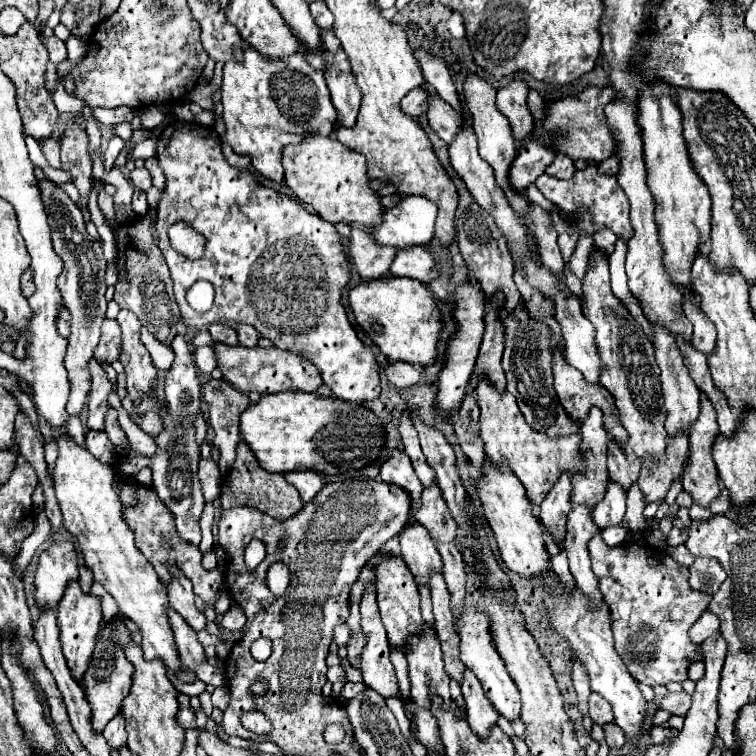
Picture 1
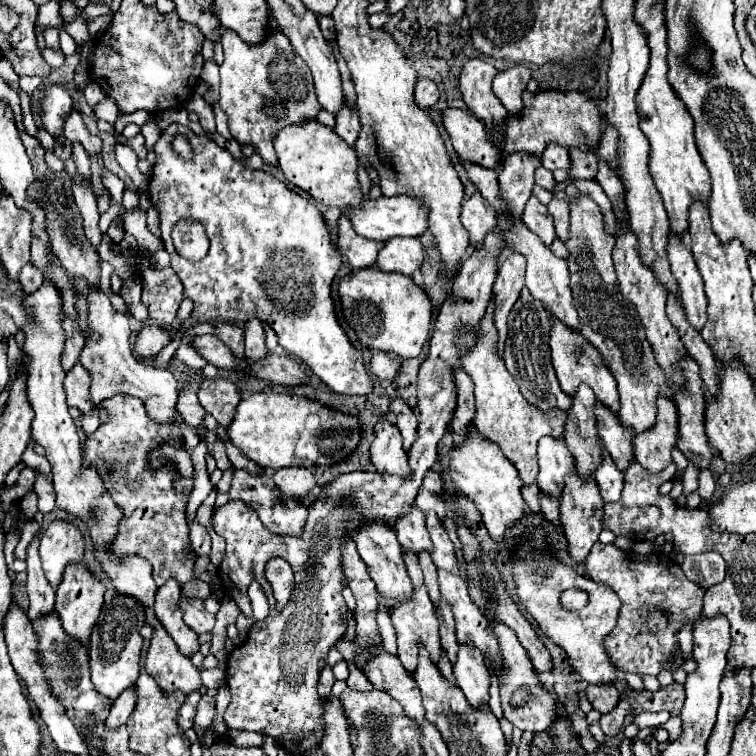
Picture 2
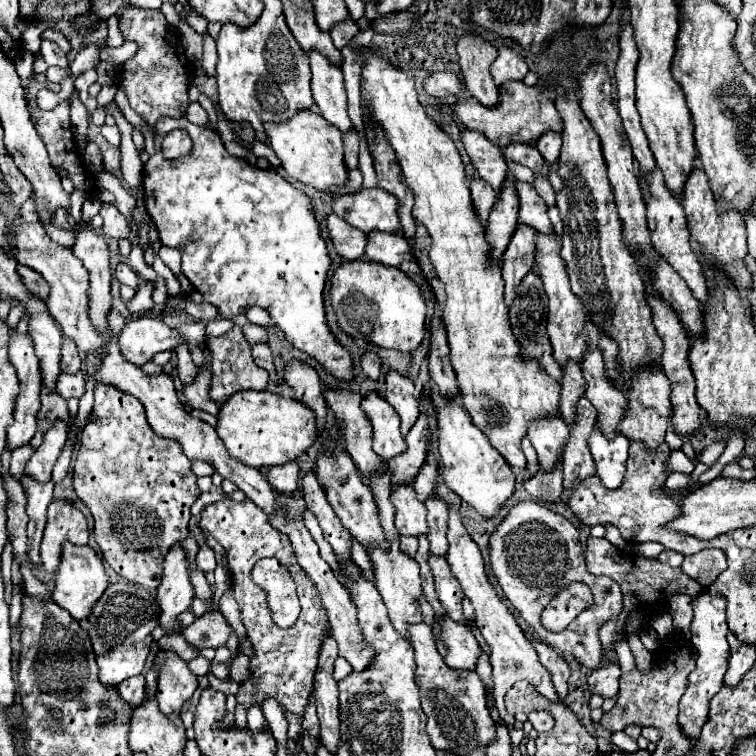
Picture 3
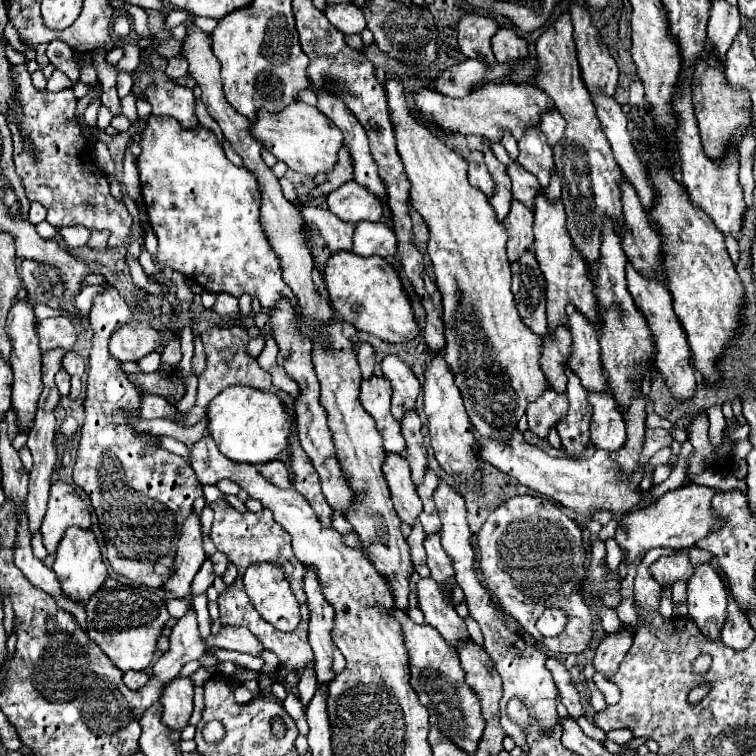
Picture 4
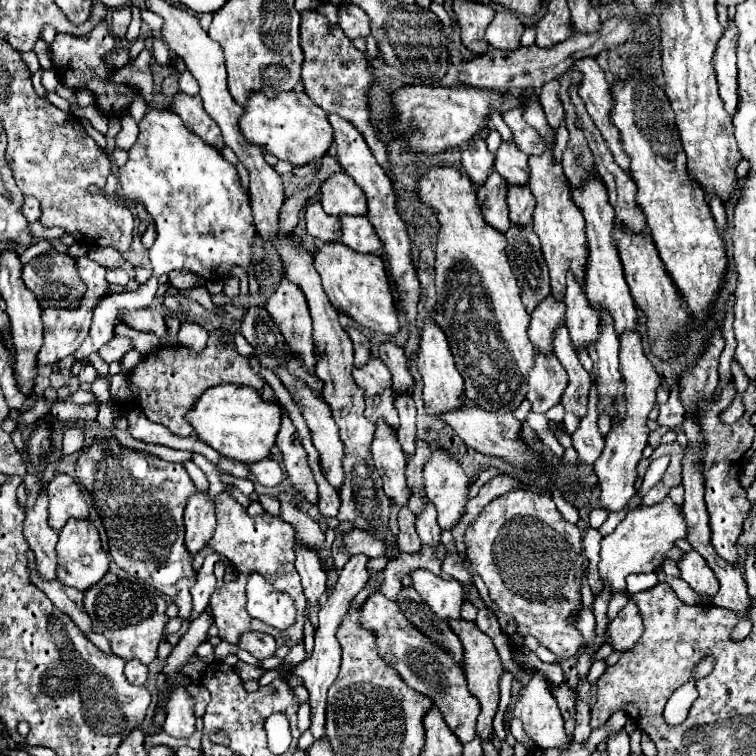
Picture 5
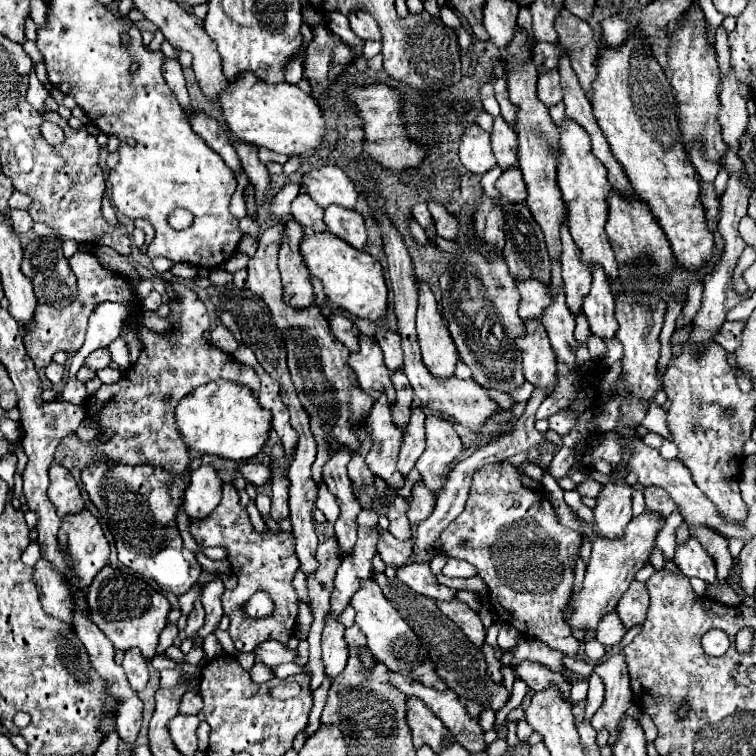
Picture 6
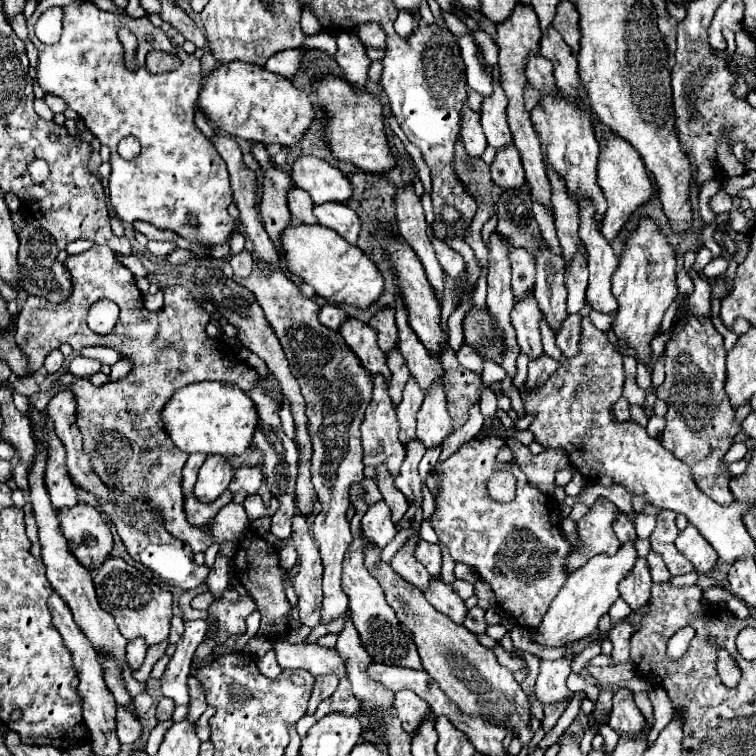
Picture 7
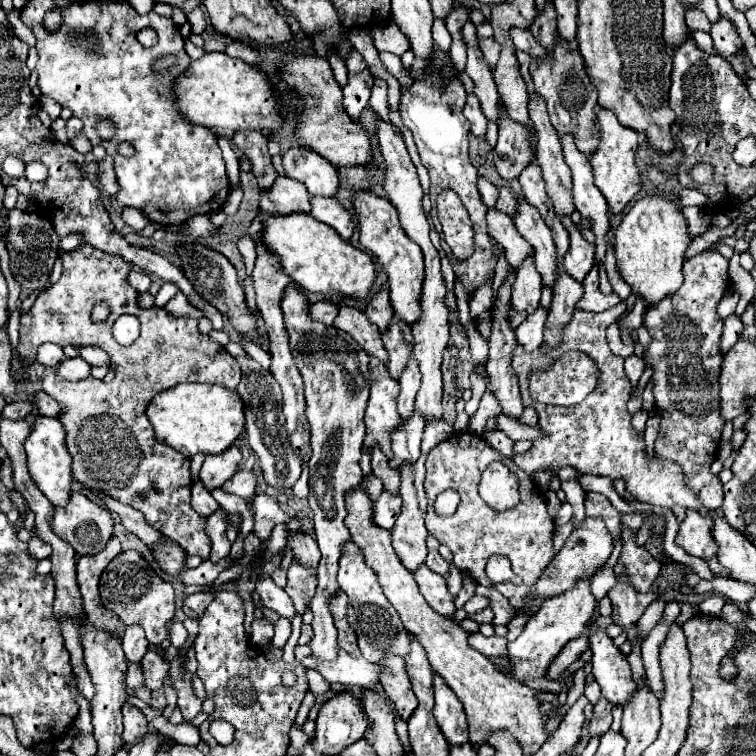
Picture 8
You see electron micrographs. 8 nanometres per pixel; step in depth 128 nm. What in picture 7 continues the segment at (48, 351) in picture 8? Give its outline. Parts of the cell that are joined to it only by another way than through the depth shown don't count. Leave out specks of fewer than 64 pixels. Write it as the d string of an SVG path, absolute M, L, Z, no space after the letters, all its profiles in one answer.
M56 348L56 350L52 350L52 352L46 356L44 368L54 374L54 372L58 372L58 370L62 368L62 364L64 364L64 356L62 356L62 352Z

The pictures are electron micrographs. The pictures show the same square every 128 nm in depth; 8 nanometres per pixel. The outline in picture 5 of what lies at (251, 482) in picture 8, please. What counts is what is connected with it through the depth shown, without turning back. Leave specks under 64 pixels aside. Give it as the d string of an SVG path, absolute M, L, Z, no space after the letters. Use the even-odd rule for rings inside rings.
M193 453L193 462L204 472L209 482L208 495L210 500L214 501L220 492L225 491L226 485L221 481L221 474L216 464L207 460L198 453ZM264 458L264 460L256 462L256 464L250 464L248 468L250 468L254 480L260 482L262 486L276 486L276 484L280 484L282 478L284 478L282 468L280 468L280 464L278 464L276 460Z

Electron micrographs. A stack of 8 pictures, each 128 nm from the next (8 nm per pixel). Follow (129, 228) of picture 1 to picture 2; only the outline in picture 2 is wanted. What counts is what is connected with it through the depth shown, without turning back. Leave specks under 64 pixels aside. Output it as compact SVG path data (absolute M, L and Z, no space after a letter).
M148 268L144 272L142 302L148 308L148 316L152 320L158 320L160 326L166 328L174 322L182 294L184 286L180 284L180 278L176 276L176 272L172 272L172 268Z

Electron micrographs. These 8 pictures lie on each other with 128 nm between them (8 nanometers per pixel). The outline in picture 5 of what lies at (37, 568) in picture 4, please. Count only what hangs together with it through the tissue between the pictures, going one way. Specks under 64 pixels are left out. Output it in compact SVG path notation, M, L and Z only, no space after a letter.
M34 562L28 564L30 574L32 574L32 582L52 600L52 604L62 610L64 614L68 614L72 618L72 622L80 628L82 634L90 634L92 632L92 620L88 620L88 614L84 610L84 592L76 590L76 588L68 588L64 584L60 584L58 580L46 582L40 580L40 576L34 570Z

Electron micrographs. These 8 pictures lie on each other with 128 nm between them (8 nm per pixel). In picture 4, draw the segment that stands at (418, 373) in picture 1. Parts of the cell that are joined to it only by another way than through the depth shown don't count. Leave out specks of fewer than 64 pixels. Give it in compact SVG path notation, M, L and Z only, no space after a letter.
M356 342L356 352L358 352L358 364L362 370L362 376L370 378L374 374L374 366L376 366L374 348L368 342Z

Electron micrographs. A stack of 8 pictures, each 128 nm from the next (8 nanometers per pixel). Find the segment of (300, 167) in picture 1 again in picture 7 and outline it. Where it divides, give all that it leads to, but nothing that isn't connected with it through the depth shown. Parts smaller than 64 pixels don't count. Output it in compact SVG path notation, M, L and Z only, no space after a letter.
M242 60L220 64L206 76L204 88L198 94L198 108L218 130L230 136L280 146L298 144L314 118L310 98L294 88L288 78L272 74L256 64L244 64Z

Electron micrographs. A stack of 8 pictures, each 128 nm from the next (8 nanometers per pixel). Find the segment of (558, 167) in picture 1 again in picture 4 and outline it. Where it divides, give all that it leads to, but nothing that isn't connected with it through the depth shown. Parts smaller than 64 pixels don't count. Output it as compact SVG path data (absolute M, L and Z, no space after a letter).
M552 108L552 112L544 112L544 116L540 118L540 130L546 134L550 146L554 146L562 138L564 128L566 128L564 118L556 108Z

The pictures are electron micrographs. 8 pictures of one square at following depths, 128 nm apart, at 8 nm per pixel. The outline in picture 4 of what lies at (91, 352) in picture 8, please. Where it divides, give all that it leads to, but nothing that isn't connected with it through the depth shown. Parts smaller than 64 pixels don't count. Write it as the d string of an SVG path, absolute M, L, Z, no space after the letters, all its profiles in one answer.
M150 352L148 356L140 358L136 364L140 366L142 372L156 372L158 366L160 366L160 354L158 352Z

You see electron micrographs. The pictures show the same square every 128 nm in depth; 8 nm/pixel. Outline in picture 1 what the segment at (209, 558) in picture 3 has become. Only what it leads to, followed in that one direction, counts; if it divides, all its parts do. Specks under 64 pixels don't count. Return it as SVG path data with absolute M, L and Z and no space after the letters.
M176 336L170 344L170 348L174 350L176 358L172 368L166 374L166 400L168 400L168 408L170 414L166 418L162 418L164 422L164 430L162 434L156 438L158 444L158 452L152 458L144 458L143 455L131 452L126 456L126 460L122 458L118 464L118 468L114 468L116 475L126 478L136 476L140 469L144 467L152 468L152 476L154 476L154 490L158 492L158 496L166 502L166 506L174 512L176 516L176 530L178 534L195 546L199 546L201 541L201 529L199 526L200 516L204 510L204 496L202 496L202 488L200 488L200 480L198 480L198 446L196 446L196 438L194 438L194 426L192 426L192 416L196 412L200 412L200 382L198 382L198 370L192 362L192 352L188 342L184 340L184 336Z

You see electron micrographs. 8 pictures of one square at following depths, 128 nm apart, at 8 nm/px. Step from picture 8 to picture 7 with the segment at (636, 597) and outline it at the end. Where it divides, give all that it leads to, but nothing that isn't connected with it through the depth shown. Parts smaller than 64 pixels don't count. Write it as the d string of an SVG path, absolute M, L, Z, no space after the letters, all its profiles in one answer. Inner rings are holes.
M655 552L648 554L648 565L650 566L650 572L653 582L660 583L670 579L670 573L663 562L662 557ZM630 618L618 620L616 626L612 626L608 630L608 638L614 644L614 650L612 650L614 664L626 662L630 658L630 638L632 638L632 632L636 632L636 628L634 628Z

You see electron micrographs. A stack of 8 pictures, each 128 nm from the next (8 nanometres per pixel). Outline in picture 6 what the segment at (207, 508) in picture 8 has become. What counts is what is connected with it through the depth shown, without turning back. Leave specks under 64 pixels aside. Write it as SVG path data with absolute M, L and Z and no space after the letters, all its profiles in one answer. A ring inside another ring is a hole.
M224 484L224 496L212 516L206 516L206 520L190 520L190 534L194 540L208 548L208 546L222 546L228 552L228 562L232 564L234 574L238 576L238 586L232 592L222 594L222 606L224 614L230 616L230 636L234 640L234 646L238 652L252 652L256 644L262 644L264 640L280 640L282 644L288 642L288 638L294 634L294 624L296 624L296 614L298 614L298 596L292 588L292 576L298 568L296 552L294 552L294 538L288 532L266 532L258 534L246 510L238 504L238 492L232 484ZM254 592L268 592L268 596L274 602L274 612L272 616L260 618L260 620L250 620L244 616L238 606L246 602Z

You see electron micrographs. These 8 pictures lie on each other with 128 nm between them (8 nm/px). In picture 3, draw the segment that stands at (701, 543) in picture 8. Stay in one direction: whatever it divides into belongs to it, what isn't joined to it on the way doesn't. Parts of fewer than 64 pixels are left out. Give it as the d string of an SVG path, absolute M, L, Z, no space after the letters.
M704 588L704 592L700 592L700 596L694 596L690 600L692 610L694 610L694 618L690 624L690 632L692 632L692 644L698 650L698 660L696 660L696 670L690 672L688 676L688 690L684 692L682 700L680 700L680 714L678 714L678 722L684 730L686 736L696 738L700 736L700 730L708 718L708 704L712 700L712 696L722 688L722 678L724 672L728 668L728 624L726 624L726 600L722 594L710 594L708 588Z

